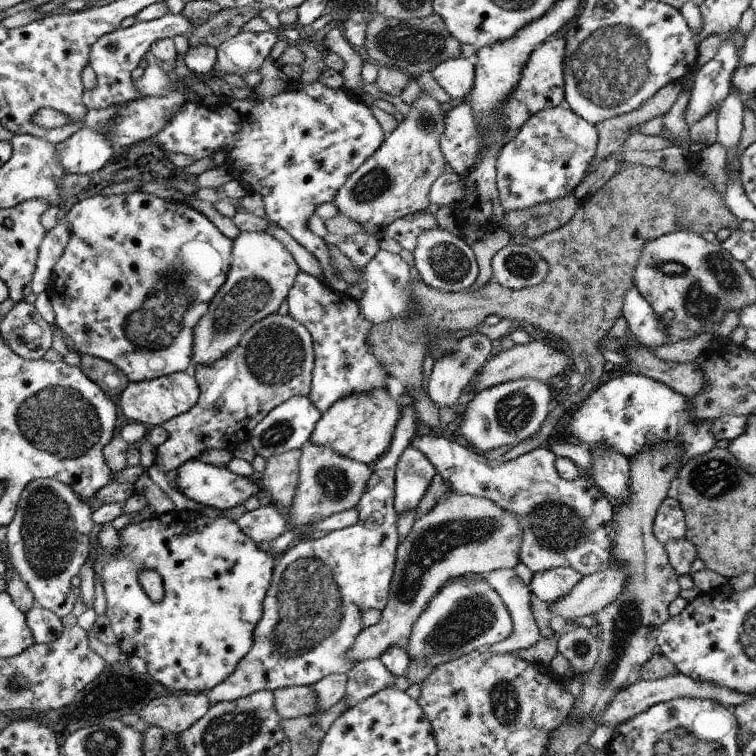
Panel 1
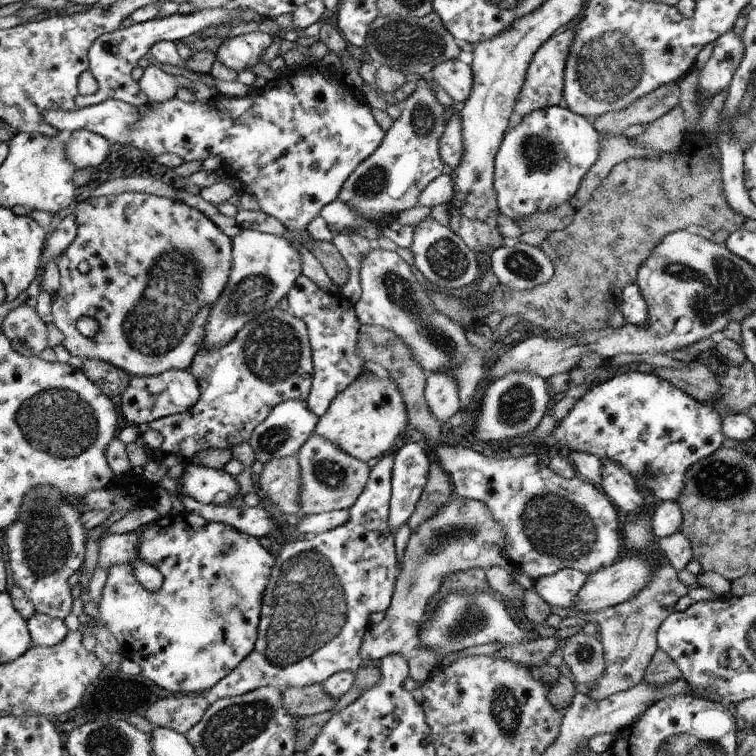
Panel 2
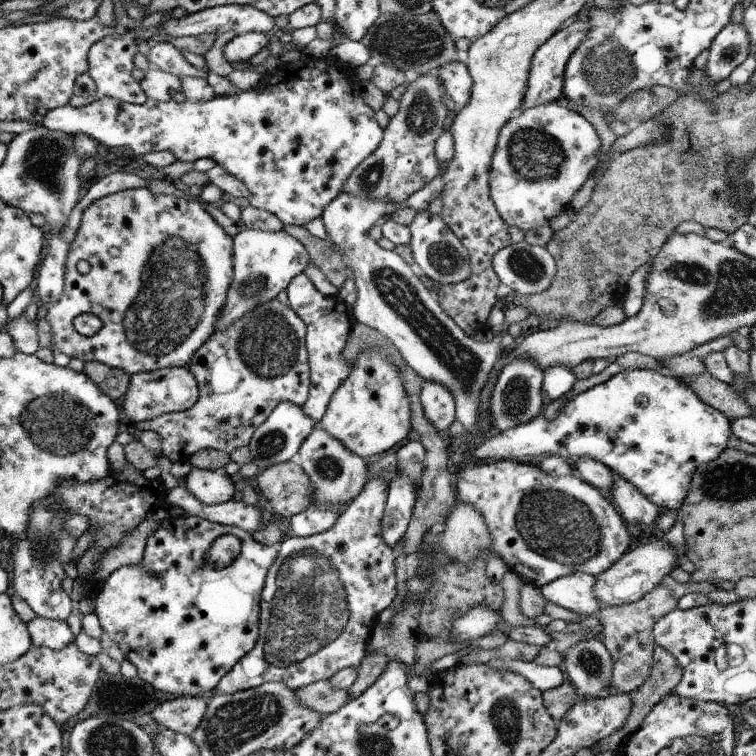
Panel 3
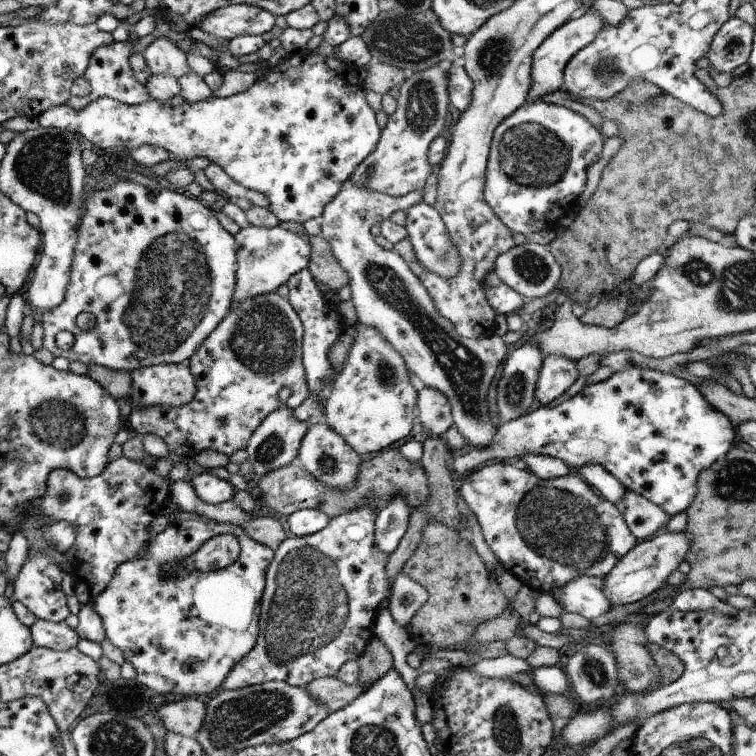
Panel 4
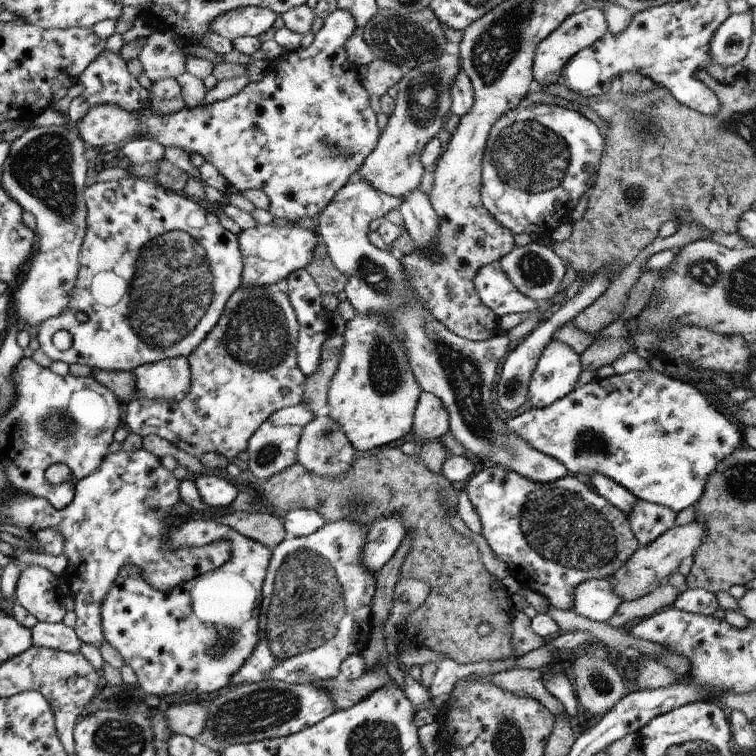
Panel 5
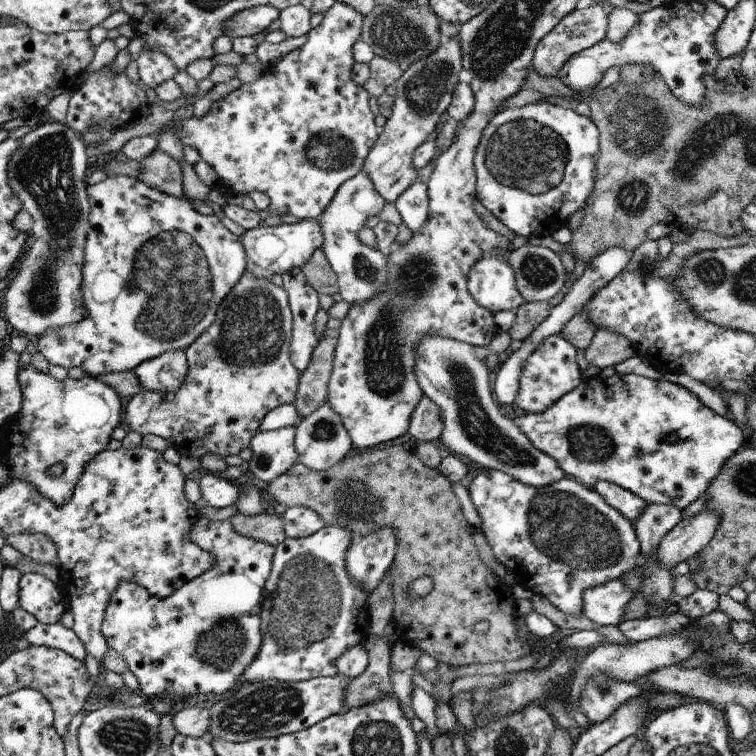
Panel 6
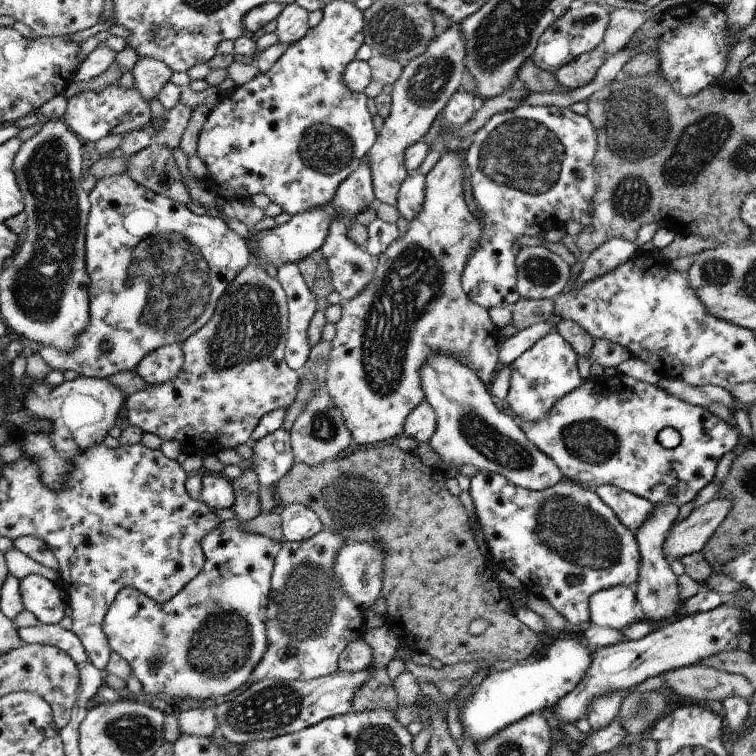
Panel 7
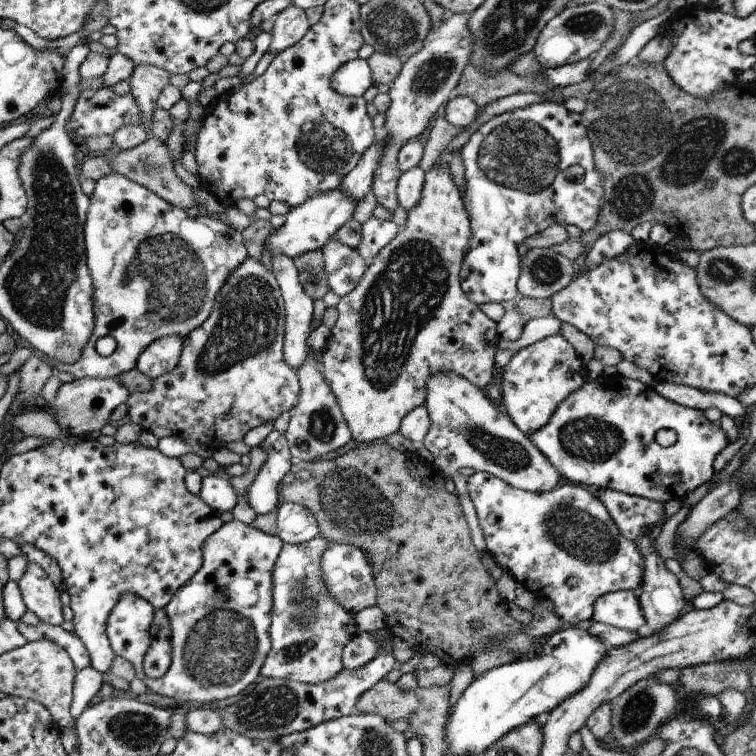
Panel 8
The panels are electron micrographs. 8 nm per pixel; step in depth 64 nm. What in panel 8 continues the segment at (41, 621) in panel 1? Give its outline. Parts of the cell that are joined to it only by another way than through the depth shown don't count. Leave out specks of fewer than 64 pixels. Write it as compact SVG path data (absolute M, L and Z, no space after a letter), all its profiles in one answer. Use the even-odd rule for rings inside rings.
M18 621L17 630L29 642L50 639L58 643L74 660L78 670L91 666L91 656L86 644L78 635L67 632L62 626L50 625L44 622L40 622L38 625L28 625L24 621Z

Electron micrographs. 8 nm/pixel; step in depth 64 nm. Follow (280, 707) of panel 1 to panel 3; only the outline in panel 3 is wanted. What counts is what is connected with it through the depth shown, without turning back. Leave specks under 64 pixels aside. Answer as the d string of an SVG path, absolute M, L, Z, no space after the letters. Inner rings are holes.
M322 680L295 691L297 701L308 709L326 716L336 713L351 701L348 690L335 688L329 680Z

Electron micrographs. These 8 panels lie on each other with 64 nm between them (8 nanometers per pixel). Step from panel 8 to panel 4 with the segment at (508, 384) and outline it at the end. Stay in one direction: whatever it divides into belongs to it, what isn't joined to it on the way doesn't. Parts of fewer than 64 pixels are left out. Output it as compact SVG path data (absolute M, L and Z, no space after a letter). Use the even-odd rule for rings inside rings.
M558 354L544 357L535 385L535 405L547 407L560 398L579 376L576 361Z

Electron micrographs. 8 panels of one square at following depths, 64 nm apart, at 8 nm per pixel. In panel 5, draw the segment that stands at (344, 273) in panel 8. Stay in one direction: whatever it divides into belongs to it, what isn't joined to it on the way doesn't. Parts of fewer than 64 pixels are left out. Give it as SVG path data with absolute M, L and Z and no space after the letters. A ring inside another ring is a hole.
M363 179L351 180L335 195L334 201L318 218L317 232L326 246L329 258L334 267L347 279L344 286L346 298L355 309L355 313L388 315L393 321L392 329L401 339L405 347L409 364L422 391L435 395L444 406L449 417L449 432L458 445L462 445L462 453L475 457L480 462L490 461L506 471L515 471L527 480L549 484L569 475L566 468L554 458L539 452L528 445L518 434L508 429L507 422L498 418L492 404L492 389L498 372L498 362L509 353L510 340L506 332L499 331L486 341L470 341L459 338L437 322L419 302L404 281L400 257L392 250L383 251L373 246L368 239L369 224L377 217L384 217L389 210L398 209L404 197L392 197L375 190Z

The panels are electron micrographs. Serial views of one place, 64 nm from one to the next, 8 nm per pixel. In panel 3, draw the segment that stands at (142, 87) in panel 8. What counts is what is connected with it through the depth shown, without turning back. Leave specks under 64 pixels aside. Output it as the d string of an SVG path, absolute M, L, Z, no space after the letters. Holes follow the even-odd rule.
M159 42L152 46L150 52L146 55L147 60L154 68L160 68L164 72L180 76L198 76L206 78L208 73L198 71L193 68L170 42Z

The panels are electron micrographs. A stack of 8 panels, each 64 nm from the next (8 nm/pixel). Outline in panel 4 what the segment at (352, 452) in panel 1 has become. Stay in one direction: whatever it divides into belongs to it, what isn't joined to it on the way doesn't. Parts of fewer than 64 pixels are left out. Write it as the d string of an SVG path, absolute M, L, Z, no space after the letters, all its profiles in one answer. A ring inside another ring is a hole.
M357 321L355 330L348 357L325 396L326 416L323 420L361 455L388 449L390 444L412 435L417 428L418 392L410 384L404 358L375 327Z

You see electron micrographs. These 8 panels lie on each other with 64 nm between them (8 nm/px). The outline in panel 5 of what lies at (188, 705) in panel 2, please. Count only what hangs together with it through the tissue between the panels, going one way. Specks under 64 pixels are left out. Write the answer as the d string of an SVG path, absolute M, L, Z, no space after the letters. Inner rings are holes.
M203 703L182 704L169 708L165 719L172 734L187 735L191 738L202 736L209 710Z

